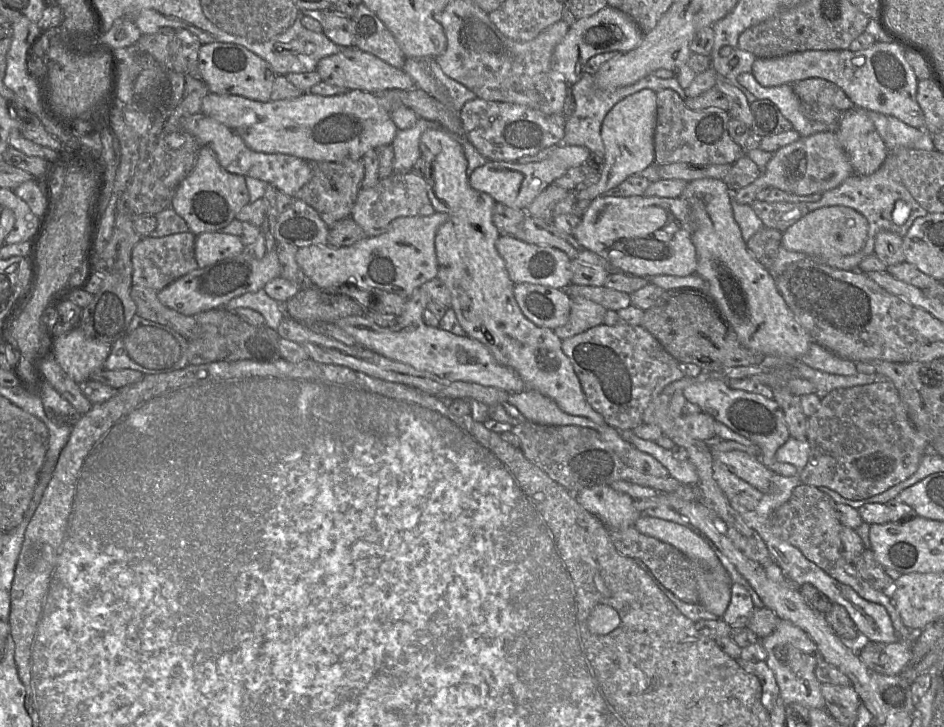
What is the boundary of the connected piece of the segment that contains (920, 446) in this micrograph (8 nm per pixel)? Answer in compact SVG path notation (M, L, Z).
M880 381L866 385L839 388L831 391L824 398L822 398L819 409L808 418L807 440L809 442L809 457L807 464L800 474L801 484L815 487L825 486L846 499L856 501L881 494L892 486L895 486L912 476L919 467L927 445L927 441L920 435L912 424L899 392L891 381Z

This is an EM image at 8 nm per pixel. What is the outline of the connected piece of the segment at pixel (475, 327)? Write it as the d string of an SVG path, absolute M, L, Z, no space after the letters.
M430 128L420 138L420 151L426 164L424 179L431 204L436 212L446 213L449 216L448 220L438 228L435 237L437 277L449 289L452 297L450 308L456 313L467 335L486 345L500 364L513 369L524 381L525 390L536 390L555 401L562 411L570 415L586 417L596 423L601 439L626 465L644 474L668 476L669 472L664 465L626 441L621 433L606 424L603 416L587 402L574 368L562 350L561 339L554 331L535 325L522 313L514 297L515 284L510 279L505 262L496 249L496 241L501 236L492 220L492 211L496 202L490 195L473 189L469 184L468 162L460 142L444 128Z

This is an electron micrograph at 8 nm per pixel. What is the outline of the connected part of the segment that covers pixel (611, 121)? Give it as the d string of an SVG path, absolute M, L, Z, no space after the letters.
M640 90L617 103L605 116L601 125L601 138L604 143L604 165L597 183L590 186L578 185L574 191L578 197L593 200L617 186L627 177L638 174L654 164L654 131L656 126L656 92Z

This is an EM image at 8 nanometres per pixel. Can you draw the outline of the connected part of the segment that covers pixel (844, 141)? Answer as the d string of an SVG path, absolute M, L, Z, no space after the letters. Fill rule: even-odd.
M854 106L843 113L836 136L853 168L853 174L868 176L884 163L888 149L877 132L868 111Z

